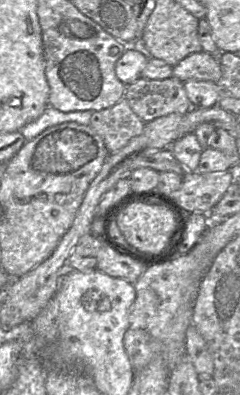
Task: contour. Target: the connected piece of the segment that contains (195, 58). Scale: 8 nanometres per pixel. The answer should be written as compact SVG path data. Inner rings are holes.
M205 51L195 52L173 67L172 76L182 82L187 80L205 80L218 82L222 76L222 69L214 55Z

